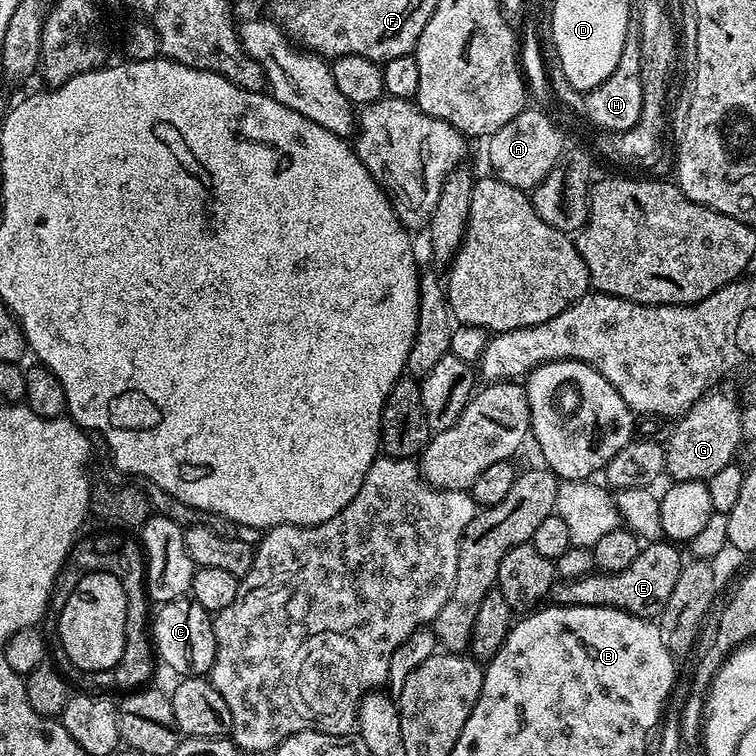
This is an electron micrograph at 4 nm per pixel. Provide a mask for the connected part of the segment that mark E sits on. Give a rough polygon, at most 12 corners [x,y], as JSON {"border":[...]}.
{"border":[[645,543],[621,572],[552,585],[561,608],[659,617],[678,582],[675,543]]}

